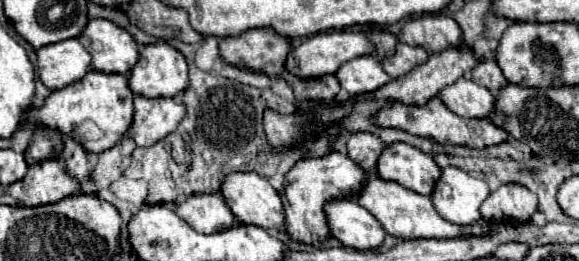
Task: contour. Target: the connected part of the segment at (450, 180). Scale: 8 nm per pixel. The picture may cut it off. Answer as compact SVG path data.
M447 167L437 181L431 199L437 213L443 219L449 219L449 223L473 223L473 219L481 219L479 207L487 195L489 187L481 175Z

